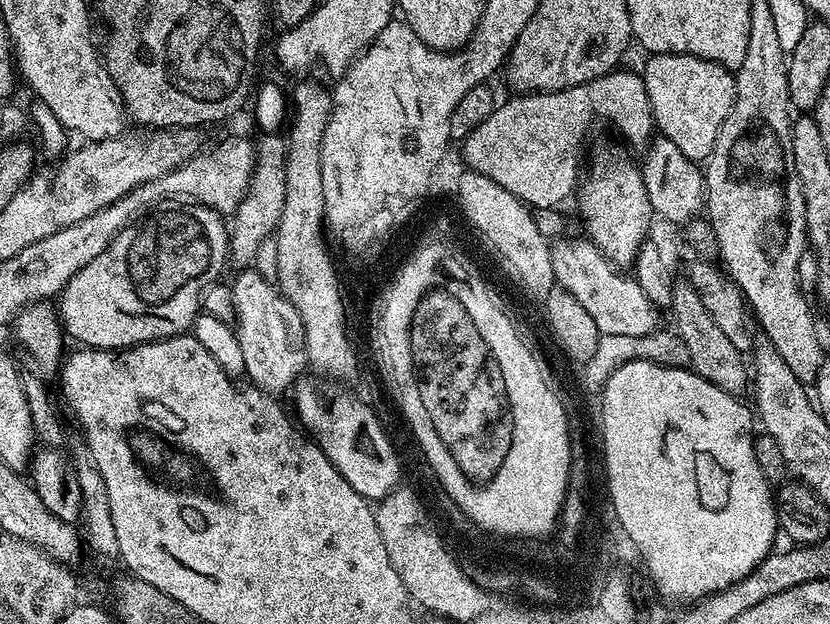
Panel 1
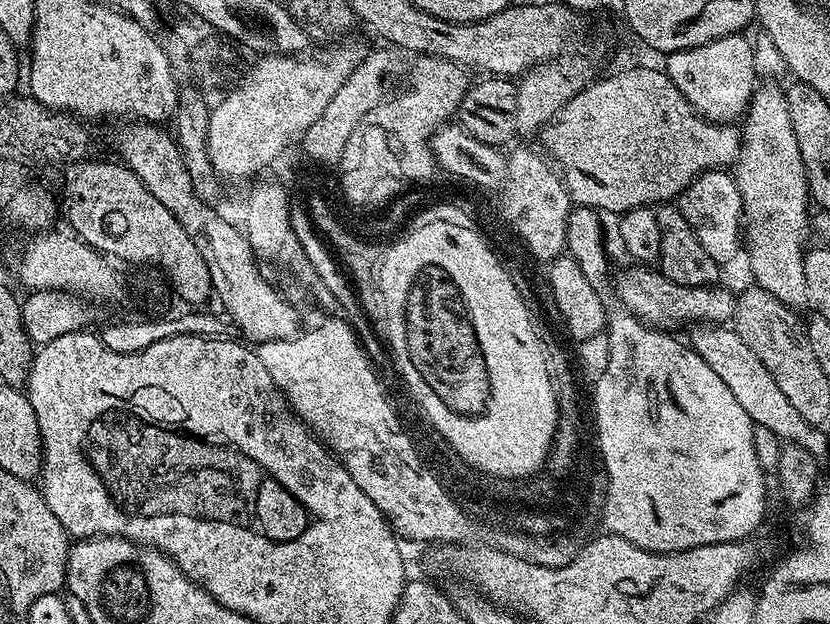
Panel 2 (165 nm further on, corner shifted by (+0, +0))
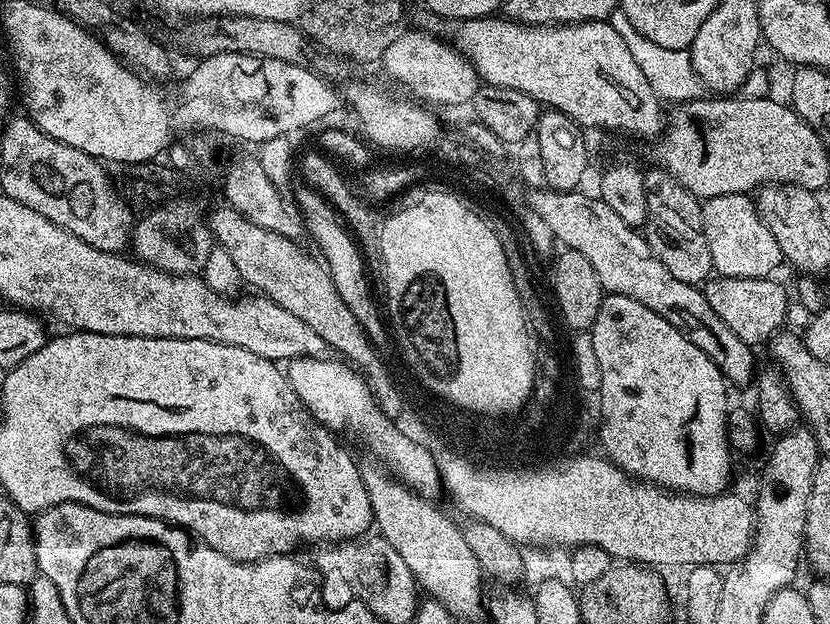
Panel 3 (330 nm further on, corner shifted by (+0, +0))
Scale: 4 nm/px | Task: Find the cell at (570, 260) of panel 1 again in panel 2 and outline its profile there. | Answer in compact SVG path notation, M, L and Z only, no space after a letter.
M632 266L624 272L620 281L615 281L614 292L620 295L625 309L640 317L645 324L651 324L661 330L676 330L679 324L692 326L724 326L731 316L737 315L736 296L728 288L709 286L706 288L687 288L670 283L659 271L648 266Z

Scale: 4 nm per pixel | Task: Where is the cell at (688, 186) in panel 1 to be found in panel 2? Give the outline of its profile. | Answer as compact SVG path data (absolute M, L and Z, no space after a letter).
M713 170L704 172L693 180L685 192L681 192L678 197L678 207L682 218L686 218L686 222L690 222L690 230L694 230L694 234L698 238L698 242L702 242L702 250L706 250L706 254L710 254L710 258L714 258L716 263L724 266L727 260L732 260L736 256L736 251L742 248L742 217L744 207L742 206L742 198L738 194L738 188L733 173L728 170Z

